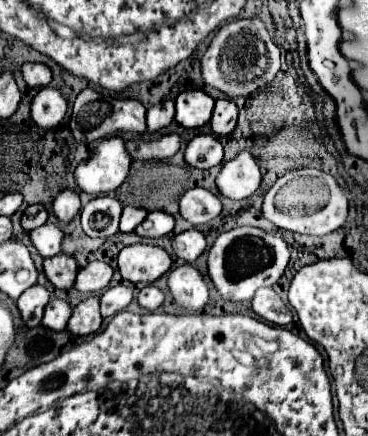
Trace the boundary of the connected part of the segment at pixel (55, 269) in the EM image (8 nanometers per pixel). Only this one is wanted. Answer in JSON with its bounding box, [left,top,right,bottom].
[43,253,79,289]

